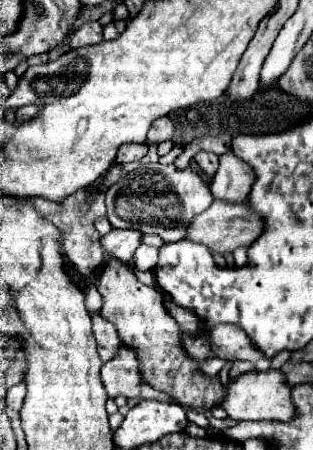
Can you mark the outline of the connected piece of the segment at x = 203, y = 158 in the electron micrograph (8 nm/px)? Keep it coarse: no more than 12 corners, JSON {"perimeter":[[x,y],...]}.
{"perimeter":[[197,152],[195,162],[205,174],[213,176],[219,156]]}

